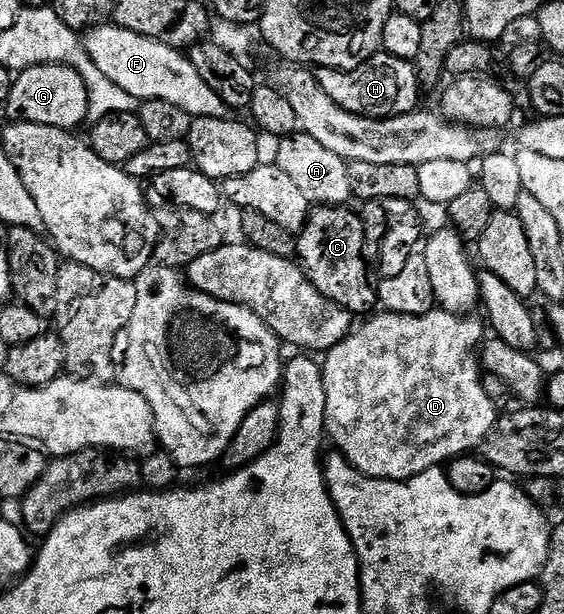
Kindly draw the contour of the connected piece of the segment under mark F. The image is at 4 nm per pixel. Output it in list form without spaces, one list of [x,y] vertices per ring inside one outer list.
[[[114,23],[100,25],[83,34],[84,50],[90,55],[94,67],[106,75],[106,79],[118,83],[122,91],[130,91],[137,102],[162,99],[182,107],[192,118],[226,117],[230,110],[222,95],[215,93],[209,85],[194,71],[187,56],[181,50],[171,49],[168,45],[158,43],[149,37],[134,35],[134,31],[118,28]]]

